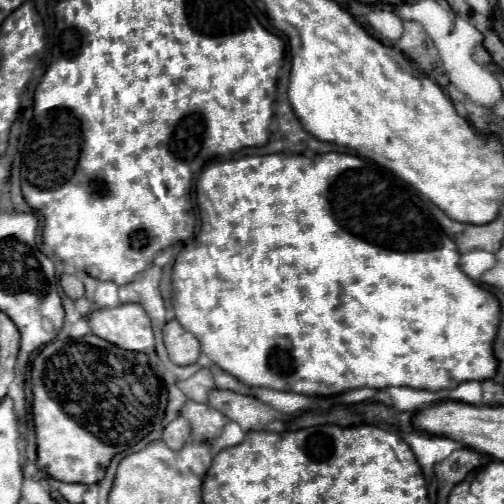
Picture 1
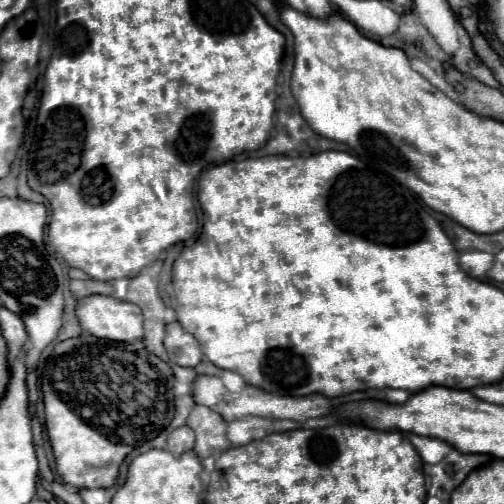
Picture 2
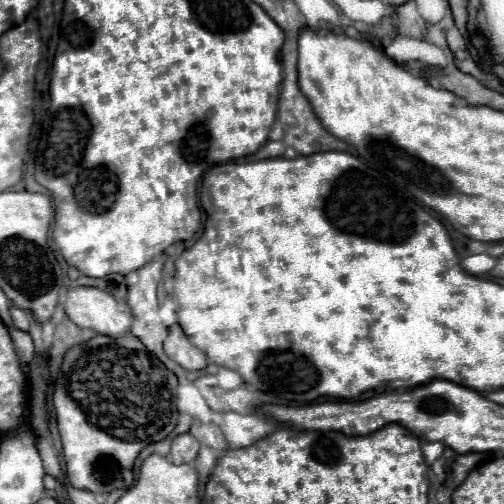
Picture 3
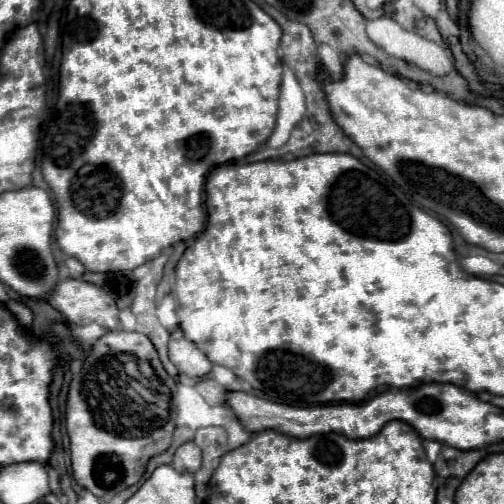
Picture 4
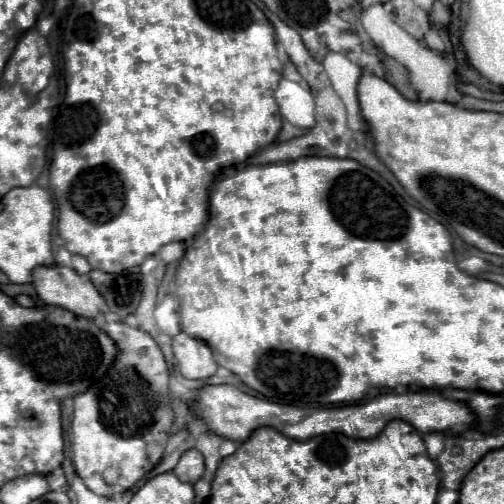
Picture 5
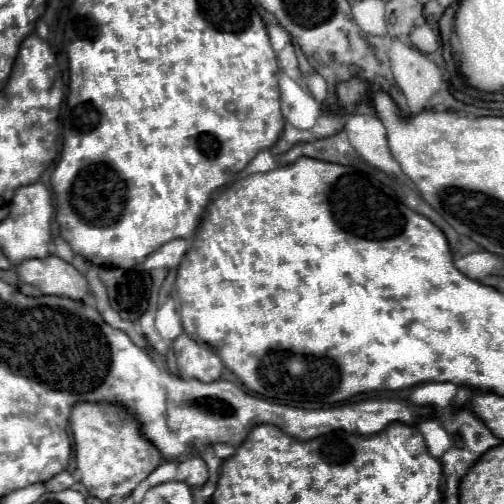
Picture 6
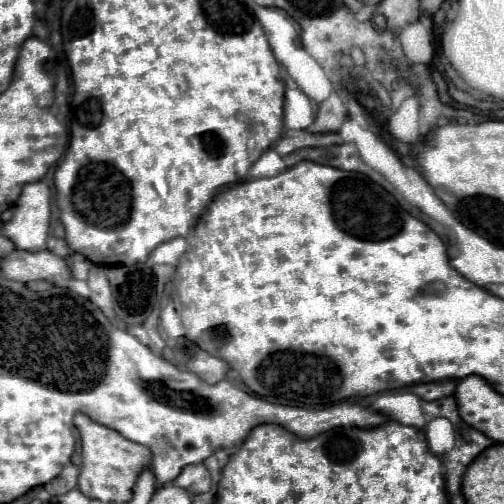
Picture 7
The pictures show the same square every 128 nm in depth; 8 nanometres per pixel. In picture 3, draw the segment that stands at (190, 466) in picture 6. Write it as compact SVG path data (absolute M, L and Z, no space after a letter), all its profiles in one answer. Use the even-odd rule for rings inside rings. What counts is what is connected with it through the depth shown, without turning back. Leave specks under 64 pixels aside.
M182 434L172 440L172 450L170 450L168 458L174 464L188 464L188 462L196 460L198 450L200 450L200 444L196 444L196 438L192 434Z

